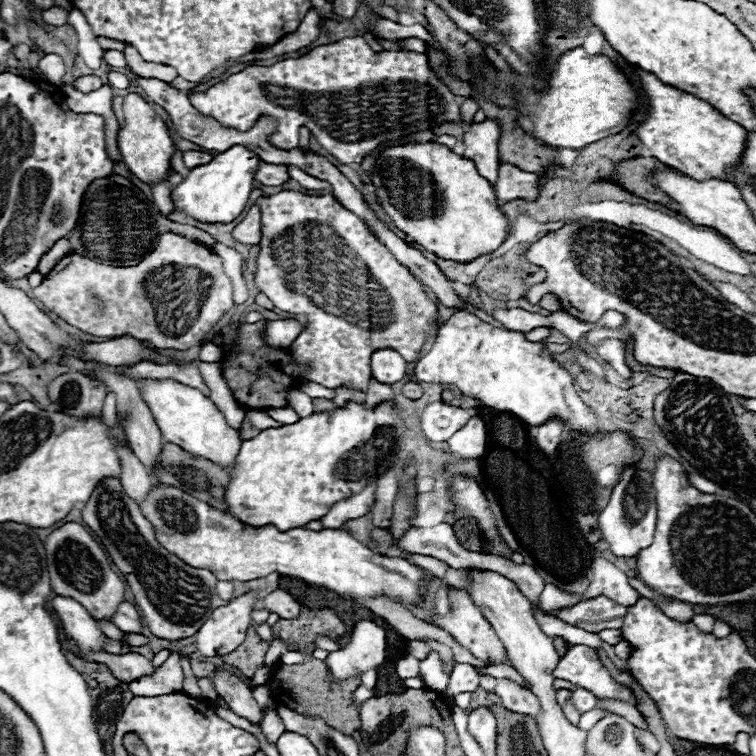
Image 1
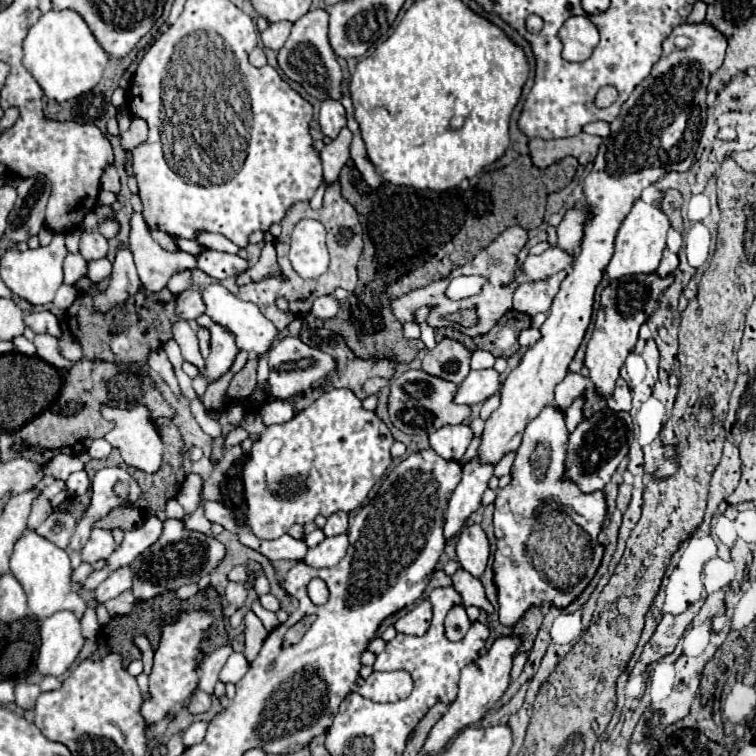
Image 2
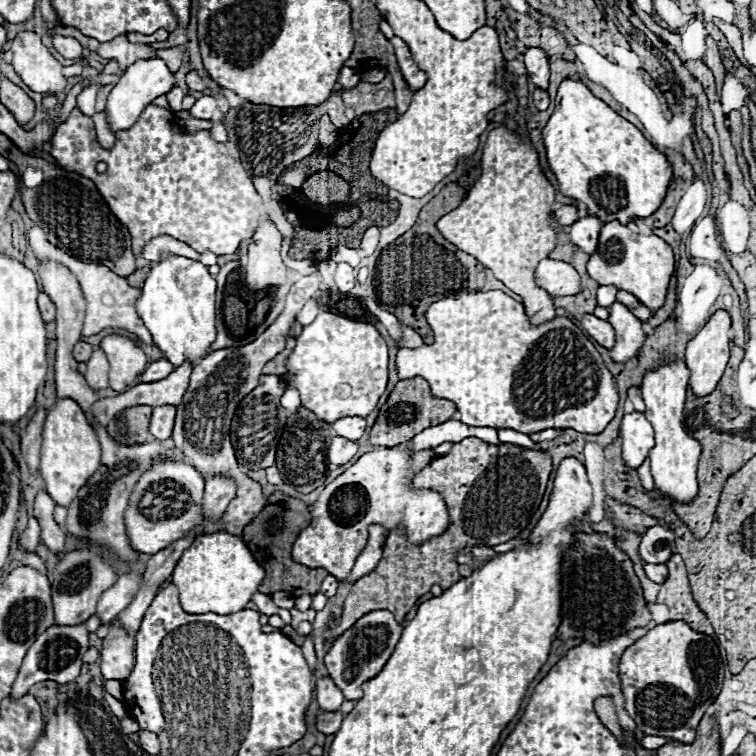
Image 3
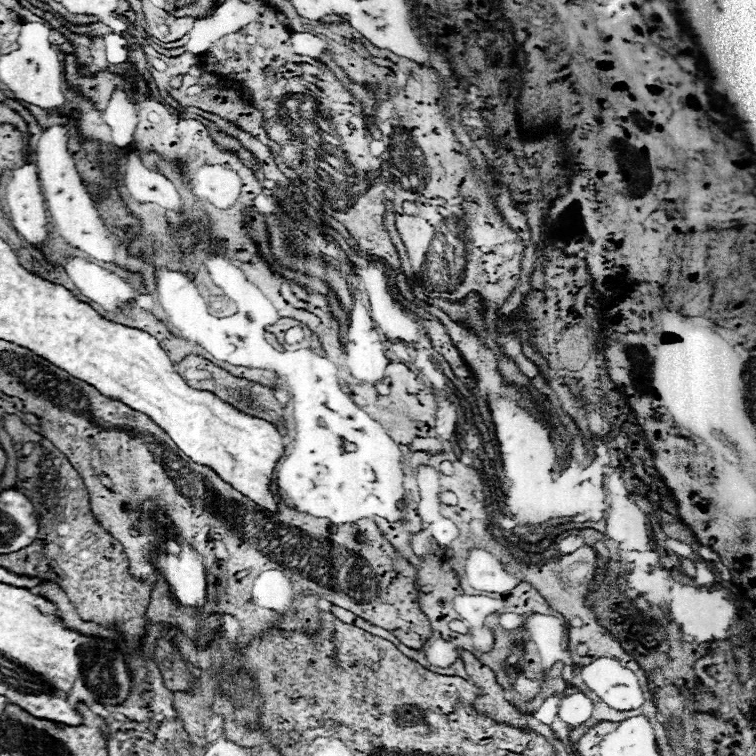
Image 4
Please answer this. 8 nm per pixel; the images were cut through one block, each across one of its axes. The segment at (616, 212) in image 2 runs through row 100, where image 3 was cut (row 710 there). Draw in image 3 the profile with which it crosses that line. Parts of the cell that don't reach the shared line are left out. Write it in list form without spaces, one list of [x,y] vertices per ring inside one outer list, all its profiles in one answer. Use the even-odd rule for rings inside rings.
[[[676,620],[676,622],[658,624],[656,628],[648,630],[642,638],[638,638],[632,646],[628,646],[620,658],[618,676],[620,676],[622,694],[626,698],[624,708],[644,734],[664,736],[682,744],[690,744],[696,736],[696,726],[700,718],[704,716],[706,708],[716,700],[722,688],[724,664],[714,638],[694,632],[686,622]]]

